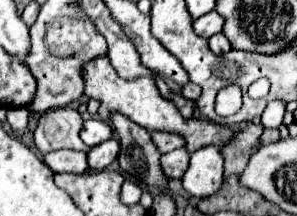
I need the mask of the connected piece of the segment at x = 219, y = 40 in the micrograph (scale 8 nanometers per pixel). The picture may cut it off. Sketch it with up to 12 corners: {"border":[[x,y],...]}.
{"border":[[223,34],[211,36],[213,54],[227,54],[231,44]]}

